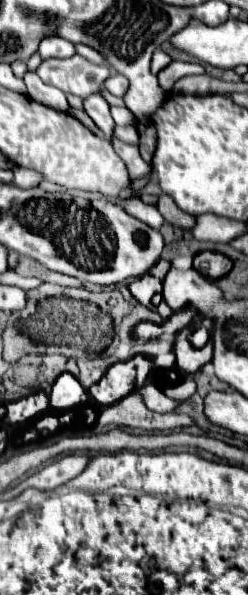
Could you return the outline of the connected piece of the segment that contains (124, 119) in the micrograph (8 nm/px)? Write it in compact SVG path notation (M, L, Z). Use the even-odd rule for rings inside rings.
M112 107L112 117L114 117L116 125L128 125L128 123L134 123L134 115L132 115L126 107Z

